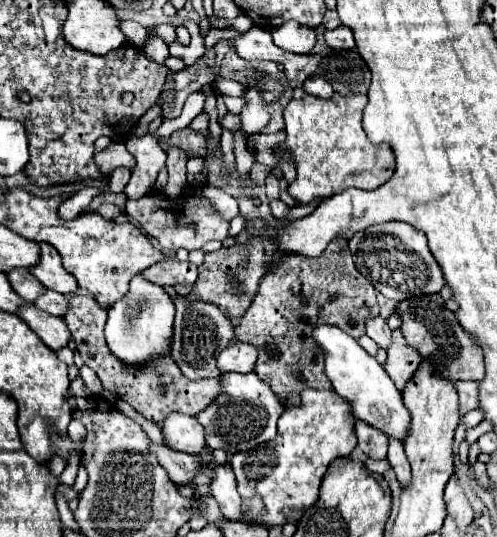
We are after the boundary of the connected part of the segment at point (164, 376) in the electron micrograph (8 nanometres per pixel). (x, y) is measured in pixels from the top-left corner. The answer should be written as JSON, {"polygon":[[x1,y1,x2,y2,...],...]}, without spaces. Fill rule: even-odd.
{"polygon":[[72,295,70,297,70,309,64,317,68,329,72,331,72,337,76,341,76,349,82,357,82,361,96,371,100,377,104,389,120,395,122,401,132,405,138,413,142,413,150,421,164,421,168,413,186,413,186,415,198,415,206,409,206,405,212,405,216,395,220,395,220,381,190,381,182,375,182,371,172,361,172,355,158,357,156,361,148,363,140,369,130,369,124,363,120,363,106,347,104,341,104,323,106,323,106,311,96,303,92,297]]}

